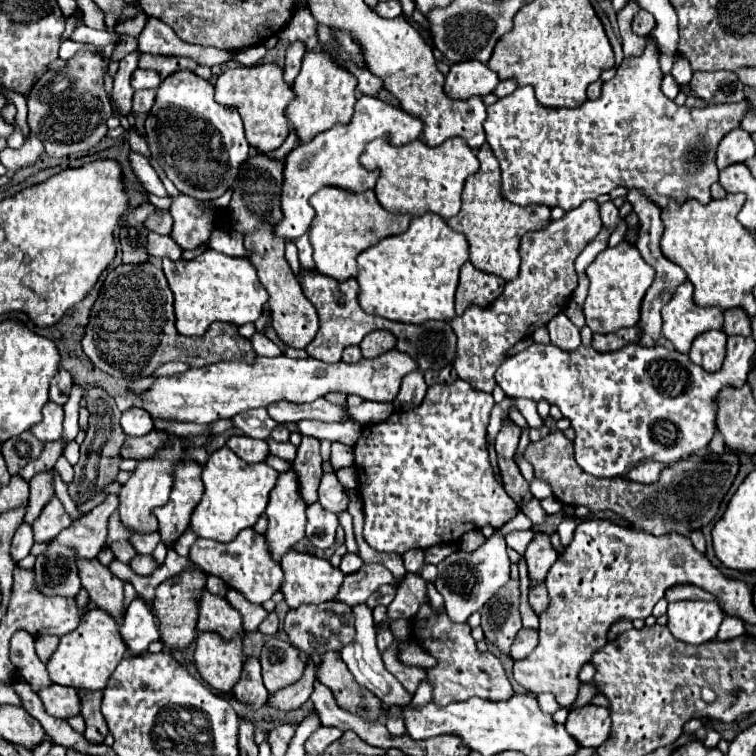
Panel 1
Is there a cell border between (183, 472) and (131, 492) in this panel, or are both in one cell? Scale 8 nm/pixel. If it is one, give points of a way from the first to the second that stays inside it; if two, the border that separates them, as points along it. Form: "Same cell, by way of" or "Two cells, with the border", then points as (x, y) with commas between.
Two cells, with the border (158, 532), (158, 520), (153, 510), (168, 503), (173, 485), (174, 467), (179, 462), (185, 460)

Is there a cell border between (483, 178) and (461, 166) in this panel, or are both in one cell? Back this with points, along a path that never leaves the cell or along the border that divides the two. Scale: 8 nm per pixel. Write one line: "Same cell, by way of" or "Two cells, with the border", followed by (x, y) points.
Two cells, with the border (446, 220), (455, 217), (460, 212), (464, 183), (470, 175), (476, 173), (480, 168), (480, 162), (475, 154), (476, 149)

